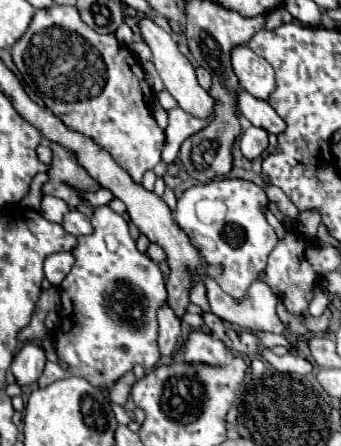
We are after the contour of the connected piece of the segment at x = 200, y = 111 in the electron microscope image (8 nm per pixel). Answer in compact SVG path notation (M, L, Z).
M141 16L141 18L137 20L137 24L139 24L139 30L141 30L143 42L145 42L145 44L151 48L151 52L153 52L153 64L155 64L155 68L157 68L157 72L159 72L163 84L165 84L165 90L177 100L177 104L179 104L185 112L189 112L189 114L193 114L193 116L197 116L197 118L207 118L207 116L211 116L215 102L213 102L213 98L207 94L207 90L203 90L203 88L197 84L195 68L193 68L191 62L179 52L179 48L177 48L177 44L175 44L175 40L171 38L171 34L169 34L167 30L163 30L159 24L155 24L155 22L151 20L151 16Z

